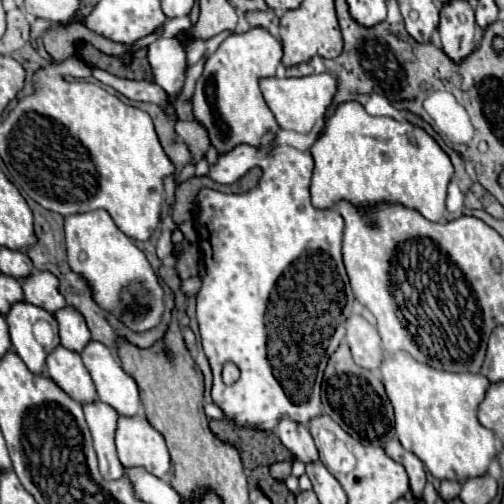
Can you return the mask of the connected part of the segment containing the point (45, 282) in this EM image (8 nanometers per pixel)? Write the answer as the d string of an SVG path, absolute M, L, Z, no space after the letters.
M33 272L31 278L23 280L23 292L25 292L25 302L39 306L47 310L49 314L55 314L57 310L65 308L65 298L57 290L57 278L47 272Z

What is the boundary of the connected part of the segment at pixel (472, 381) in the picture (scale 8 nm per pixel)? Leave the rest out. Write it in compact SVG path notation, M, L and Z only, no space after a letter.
M399 352L393 358L385 354L381 376L395 410L395 430L399 442L403 448L413 452L435 478L465 484L471 478L483 478L487 474L489 464L497 460L497 442L495 434L477 420L477 408L489 390L489 382L483 378L483 374L447 374L441 370L431 370L431 366L415 362L407 352Z

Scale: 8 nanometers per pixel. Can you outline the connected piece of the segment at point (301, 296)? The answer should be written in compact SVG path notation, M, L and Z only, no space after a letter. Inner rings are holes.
M275 146L269 154L269 164L263 170L263 176L255 188L251 188L245 194L223 194L217 190L201 190L197 196L199 202L199 212L197 212L197 232L199 232L199 244L203 252L205 266L201 270L203 274L203 284L201 290L197 292L197 322L201 330L201 342L205 356L209 360L211 372L213 372L213 388L211 388L211 398L213 402L223 410L225 418L233 422L235 428L251 428L251 430L263 430L263 432L275 432L277 424L283 418L289 418L297 424L309 426L313 418L319 418L323 414L321 410L321 380L323 380L323 370L327 366L329 356L335 352L335 348L341 344L345 338L345 324L347 318L351 316L355 294L349 282L349 276L345 274L345 266L341 260L341 234L343 234L343 218L339 218L337 210L315 210L309 200L309 182L313 174L313 158L309 152L299 152L291 146ZM225 362L237 364L241 370L241 378L227 386L221 380L221 368Z

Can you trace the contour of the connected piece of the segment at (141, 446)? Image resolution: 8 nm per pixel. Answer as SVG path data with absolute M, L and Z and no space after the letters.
M145 416L119 418L115 444L119 460L125 468L141 466L161 480L169 474L171 462L165 440L149 426Z

